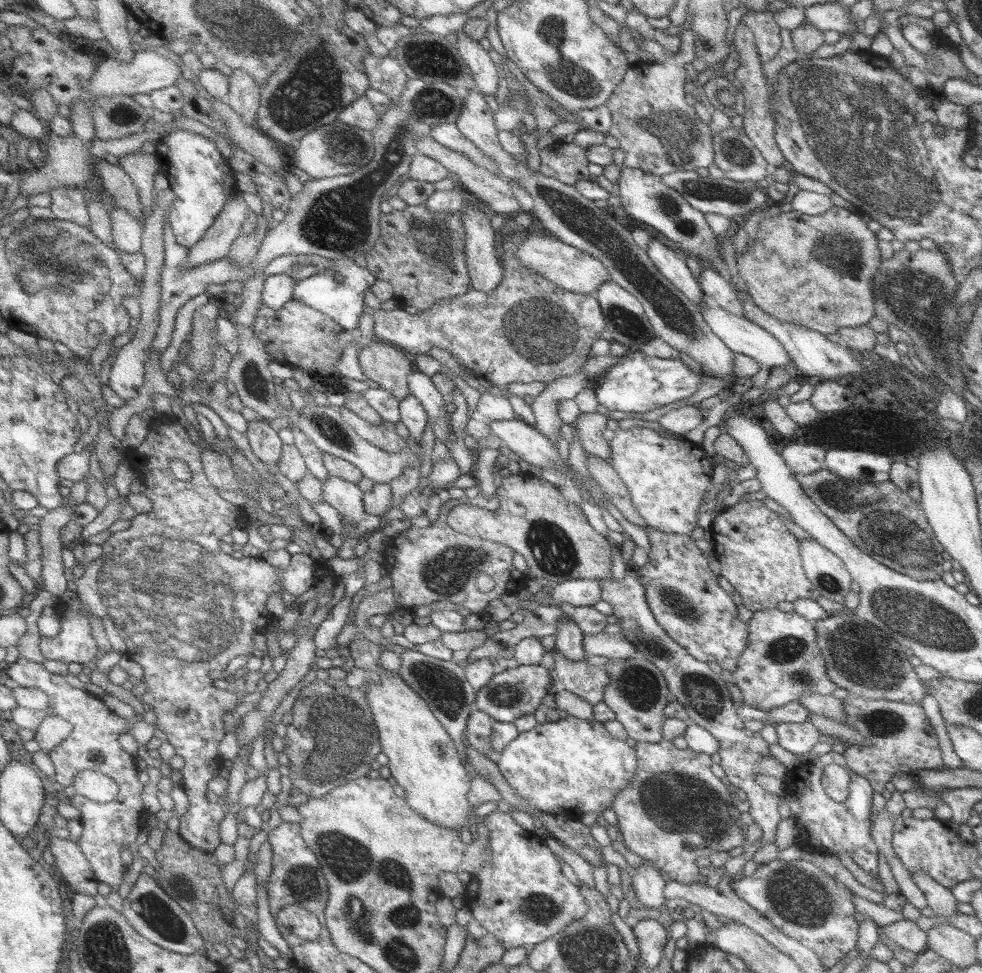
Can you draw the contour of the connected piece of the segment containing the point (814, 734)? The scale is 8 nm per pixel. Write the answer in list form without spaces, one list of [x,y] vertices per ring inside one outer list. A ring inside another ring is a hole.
[[[809,721],[776,725],[778,745],[793,755],[805,755],[819,742],[821,732]]]

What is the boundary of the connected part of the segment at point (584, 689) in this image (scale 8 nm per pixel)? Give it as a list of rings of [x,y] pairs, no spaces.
[[[553,650],[555,661],[551,678],[554,688],[576,694],[592,706],[602,701],[604,689],[608,687],[608,674],[604,666],[592,666],[585,659],[570,662]]]

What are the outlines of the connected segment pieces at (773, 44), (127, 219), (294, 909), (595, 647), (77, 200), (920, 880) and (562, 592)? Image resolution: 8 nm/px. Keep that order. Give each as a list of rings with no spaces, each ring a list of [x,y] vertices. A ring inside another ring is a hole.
[[[768,12],[746,13],[741,21],[753,30],[757,51],[762,63],[772,60],[778,54],[781,45],[781,27],[776,23],[774,14]]]
[[[111,208],[110,216],[115,232],[114,247],[119,252],[128,252],[128,254],[143,252],[144,223],[122,209]]]
[[[300,904],[285,906],[277,919],[301,939],[318,940],[323,933],[323,922],[317,914]]]
[[[606,631],[596,635],[584,635],[584,652],[586,656],[602,656],[612,661],[622,661],[637,657],[634,646],[620,635],[608,634]]]
[[[83,188],[54,189],[51,196],[53,198],[51,206],[53,218],[80,223],[82,226],[90,228],[91,213]]]
[[[923,870],[910,872],[913,881],[924,894],[927,907],[932,908],[935,916],[956,916],[959,914],[956,907],[958,900],[951,894],[951,890],[938,884],[933,878],[923,873]]]
[[[572,579],[560,582],[550,591],[556,606],[564,604],[578,608],[580,606],[594,607],[601,600],[602,589],[599,581],[588,579]]]

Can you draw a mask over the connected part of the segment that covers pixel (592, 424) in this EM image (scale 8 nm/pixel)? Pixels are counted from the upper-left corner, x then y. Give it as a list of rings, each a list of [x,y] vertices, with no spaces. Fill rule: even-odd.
[[[581,413],[576,420],[578,440],[582,444],[586,455],[597,456],[610,460],[610,440],[606,440],[602,431],[607,428],[607,422],[611,417],[598,413]]]

